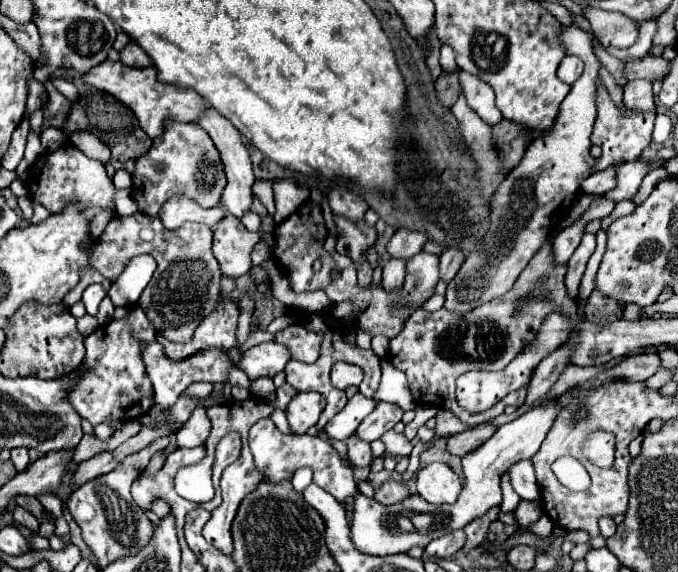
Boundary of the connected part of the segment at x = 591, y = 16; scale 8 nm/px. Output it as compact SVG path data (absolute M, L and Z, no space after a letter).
M584 9L584 17L590 21L598 41L608 47L630 47L638 41L638 25L622 13L610 13L602 9Z

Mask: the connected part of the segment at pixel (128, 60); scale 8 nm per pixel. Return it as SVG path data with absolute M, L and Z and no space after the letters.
M130 41L122 51L120 51L120 61L124 61L124 65L128 67L150 67L152 61L150 57L144 53L142 47L138 47L134 41Z

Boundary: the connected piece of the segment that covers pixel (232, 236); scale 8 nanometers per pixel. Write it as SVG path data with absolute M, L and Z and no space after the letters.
M267 214L262 219L259 232L250 233L240 219L228 215L214 231L214 257L220 263L220 269L226 277L242 277L252 267L250 251L258 243L262 233L272 233L275 222Z

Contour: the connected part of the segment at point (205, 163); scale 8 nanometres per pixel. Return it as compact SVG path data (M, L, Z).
M168 121L164 133L154 139L148 153L136 159L136 169L132 175L132 199L146 215L158 215L160 207L174 195L194 199L202 207L216 207L220 205L224 185L224 165L208 133L204 133L198 123Z

